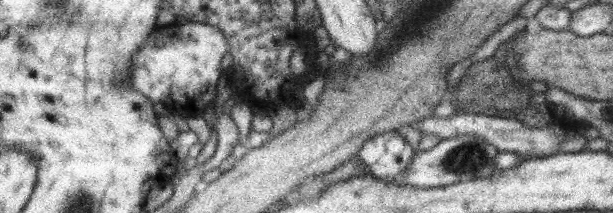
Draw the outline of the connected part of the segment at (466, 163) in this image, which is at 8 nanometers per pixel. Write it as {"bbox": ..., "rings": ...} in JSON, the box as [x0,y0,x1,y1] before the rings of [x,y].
{"bbox":[387,135,498,188],"rings":[[[461,135],[440,140],[429,150],[416,150],[413,152],[411,162],[405,166],[401,174],[395,178],[387,178],[389,183],[397,185],[409,185],[410,187],[435,188],[437,186],[449,186],[463,180],[473,178],[489,178],[495,174],[495,156],[498,150],[483,139],[471,135]]]}

